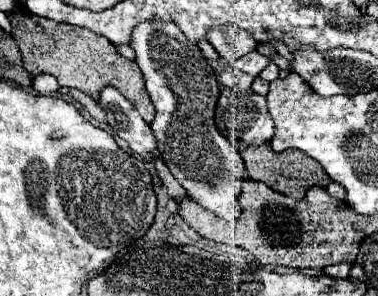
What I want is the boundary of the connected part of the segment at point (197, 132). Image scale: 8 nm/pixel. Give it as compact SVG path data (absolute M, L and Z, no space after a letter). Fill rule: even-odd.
M155 19L137 25L131 47L137 53L137 65L143 71L149 97L155 105L151 129L161 159L201 207L235 223L241 215L239 189L247 173L239 151L215 127L215 105L219 99L215 71L199 47L189 43L175 23Z

